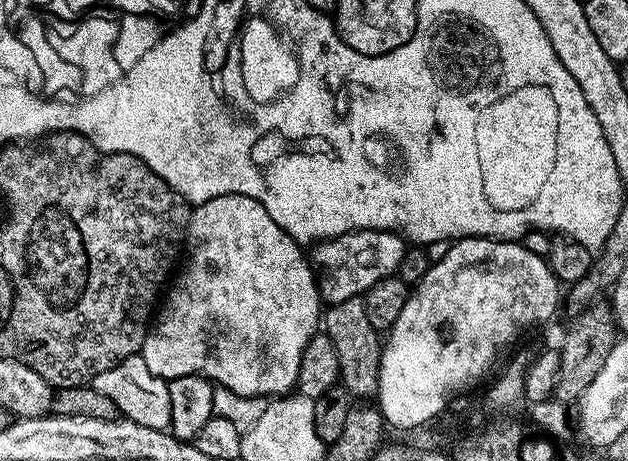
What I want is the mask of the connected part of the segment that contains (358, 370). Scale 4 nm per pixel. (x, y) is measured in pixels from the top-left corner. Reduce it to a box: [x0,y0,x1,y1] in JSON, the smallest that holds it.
[321,297,384,399]

